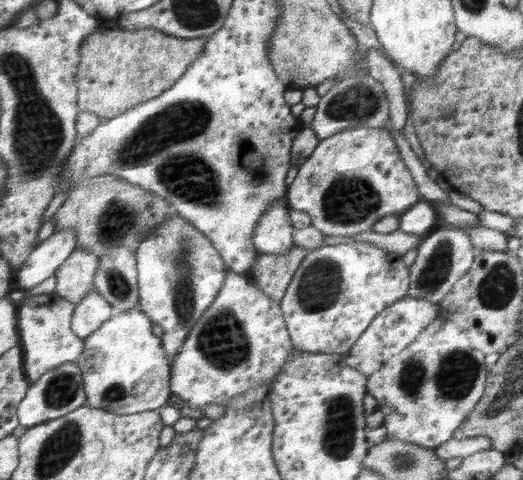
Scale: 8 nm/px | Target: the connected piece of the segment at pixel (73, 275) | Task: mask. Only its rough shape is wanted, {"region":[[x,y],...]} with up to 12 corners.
{"region":[[75,248],[57,268],[55,292],[78,304],[95,289],[98,257]]}

